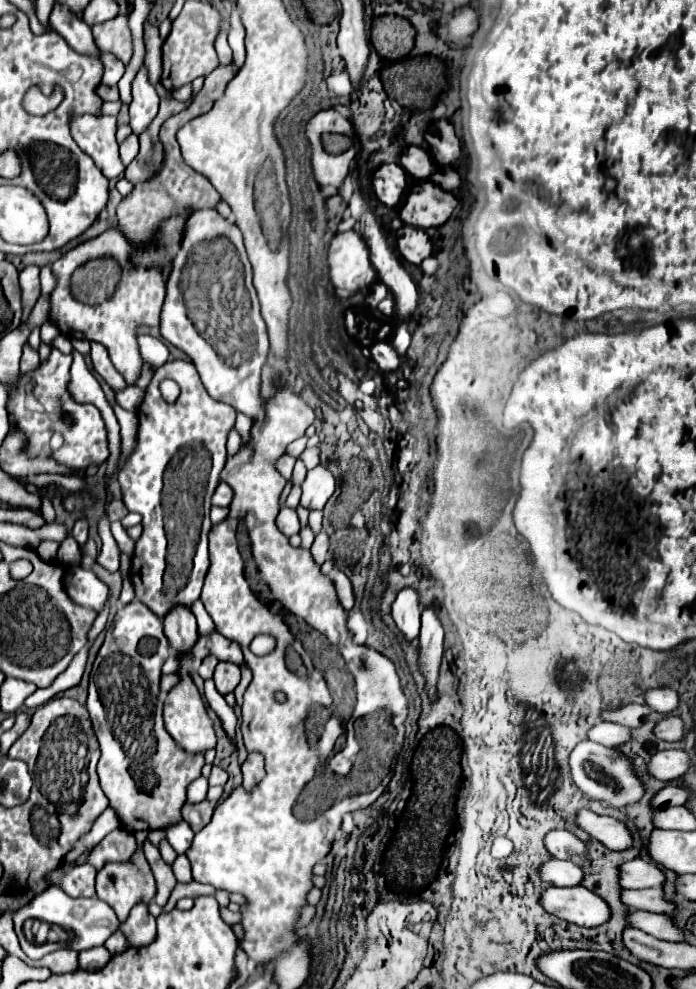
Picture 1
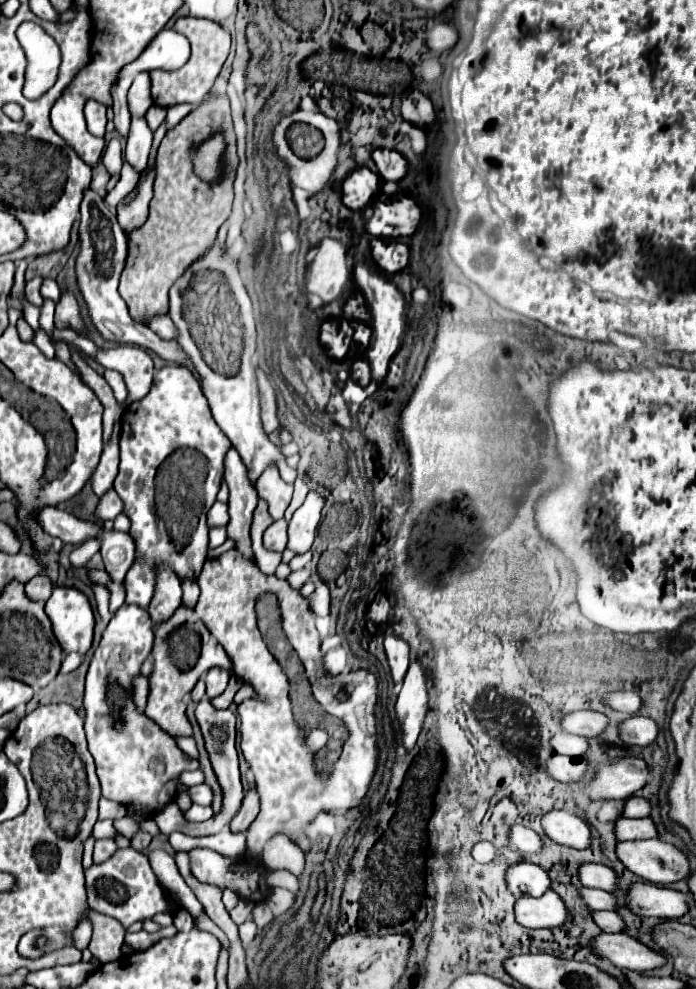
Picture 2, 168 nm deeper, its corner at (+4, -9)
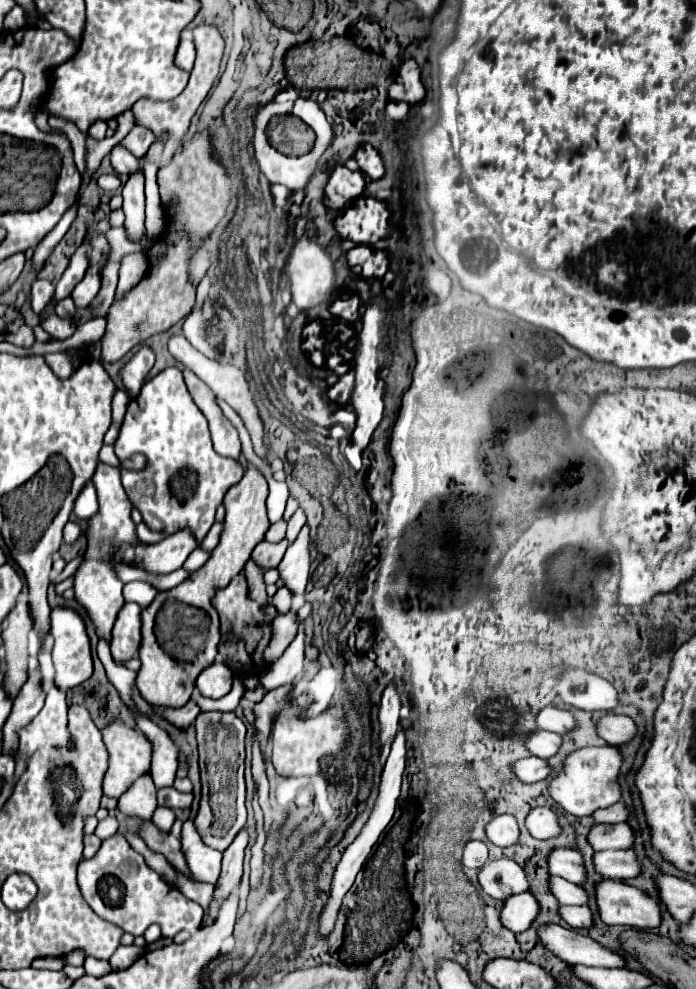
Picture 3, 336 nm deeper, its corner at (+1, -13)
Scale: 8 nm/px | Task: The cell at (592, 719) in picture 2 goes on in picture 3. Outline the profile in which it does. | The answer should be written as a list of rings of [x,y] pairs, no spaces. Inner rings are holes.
[[[545,707],[539,715],[537,715],[537,723],[539,729],[545,731],[555,731],[555,733],[567,733],[575,729],[575,715],[567,709],[557,709],[557,707]]]

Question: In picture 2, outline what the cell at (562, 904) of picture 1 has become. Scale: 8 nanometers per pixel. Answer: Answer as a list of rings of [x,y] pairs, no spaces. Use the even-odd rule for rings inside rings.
[[[546,891],[538,899],[528,895],[516,899],[514,915],[516,921],[526,929],[544,929],[544,927],[552,929],[570,921],[568,907],[554,891]]]

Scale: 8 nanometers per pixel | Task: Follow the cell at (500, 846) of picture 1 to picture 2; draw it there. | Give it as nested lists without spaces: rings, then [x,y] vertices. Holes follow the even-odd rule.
[[[480,841],[480,843],[476,843],[476,845],[472,847],[472,857],[474,857],[478,863],[490,863],[490,861],[494,859],[494,855],[496,855],[496,849],[494,849],[494,845],[488,843],[488,841]]]

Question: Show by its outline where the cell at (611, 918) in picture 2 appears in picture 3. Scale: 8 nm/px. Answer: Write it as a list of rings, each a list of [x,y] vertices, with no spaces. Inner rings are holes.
[[[561,907],[559,915],[577,929],[591,929],[595,925],[595,913],[589,907]]]

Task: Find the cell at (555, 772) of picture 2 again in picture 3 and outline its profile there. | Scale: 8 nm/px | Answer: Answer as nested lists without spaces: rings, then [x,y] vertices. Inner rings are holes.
[[[527,757],[527,759],[521,759],[521,761],[513,763],[513,771],[525,783],[545,781],[553,773],[551,767],[547,765],[547,761],[539,759],[539,757]]]

